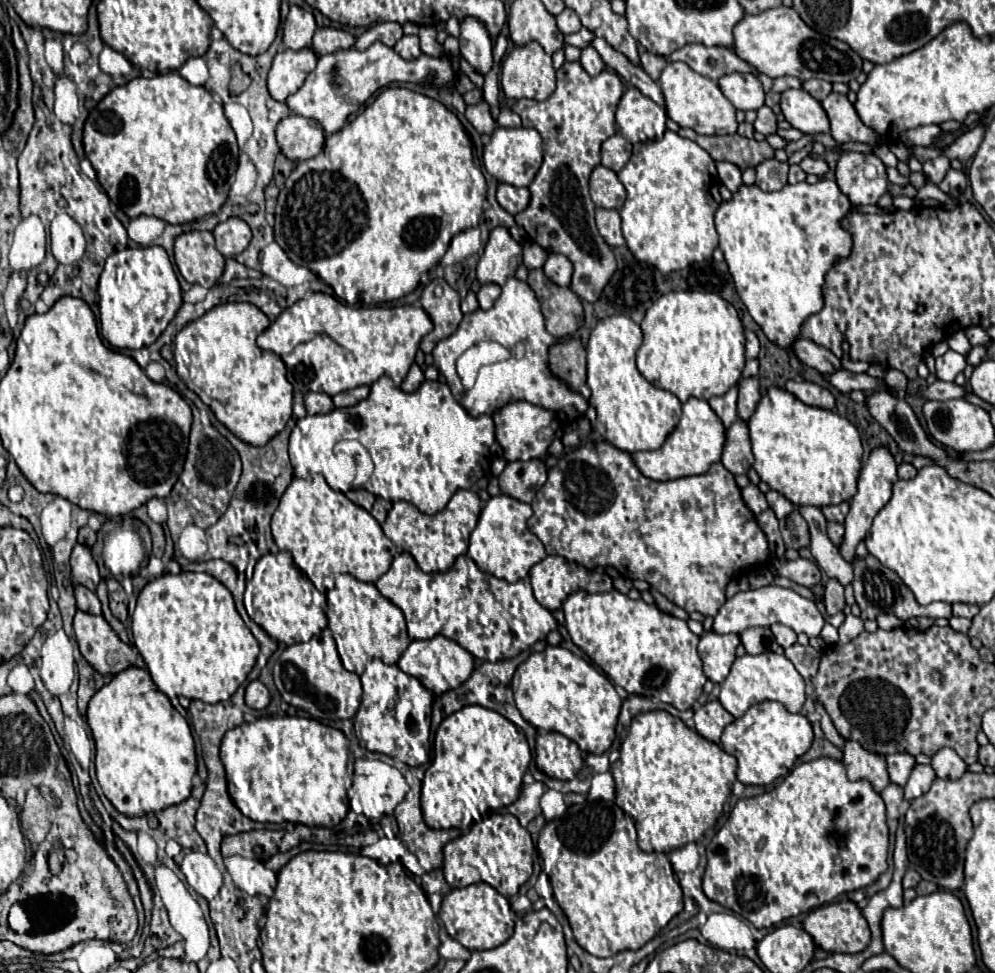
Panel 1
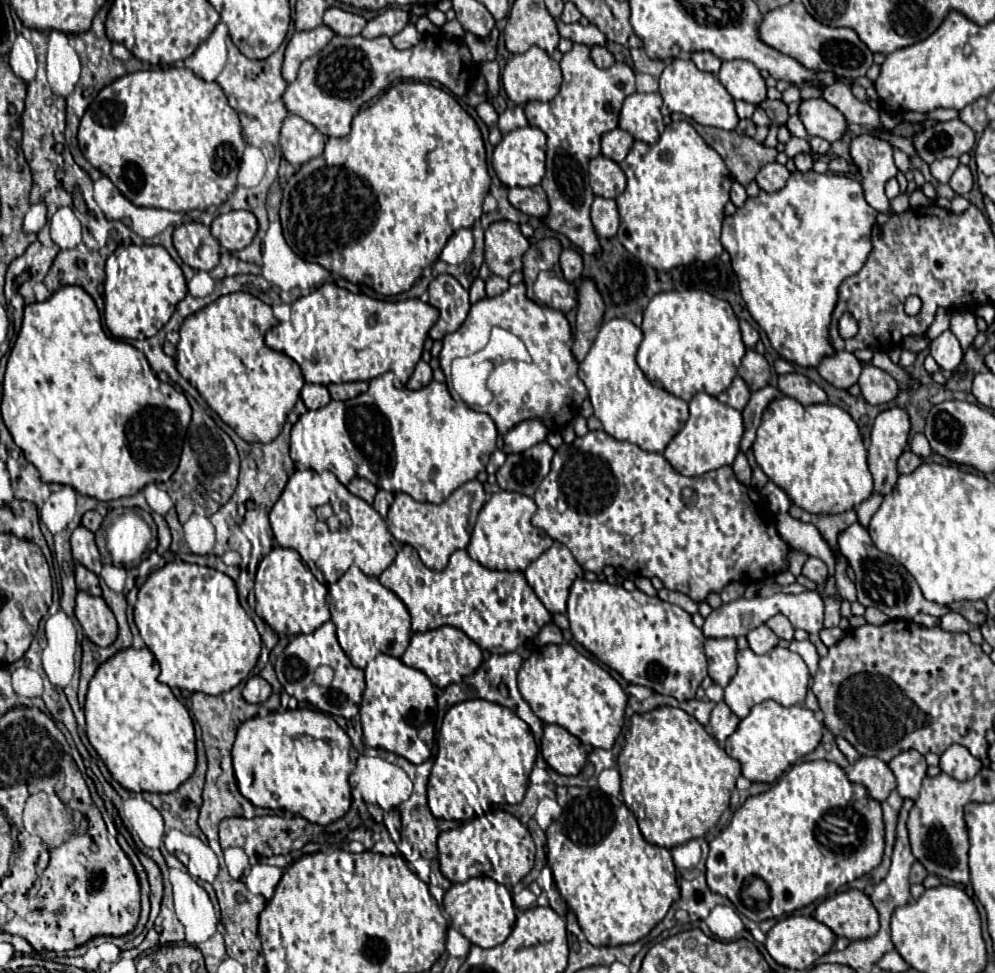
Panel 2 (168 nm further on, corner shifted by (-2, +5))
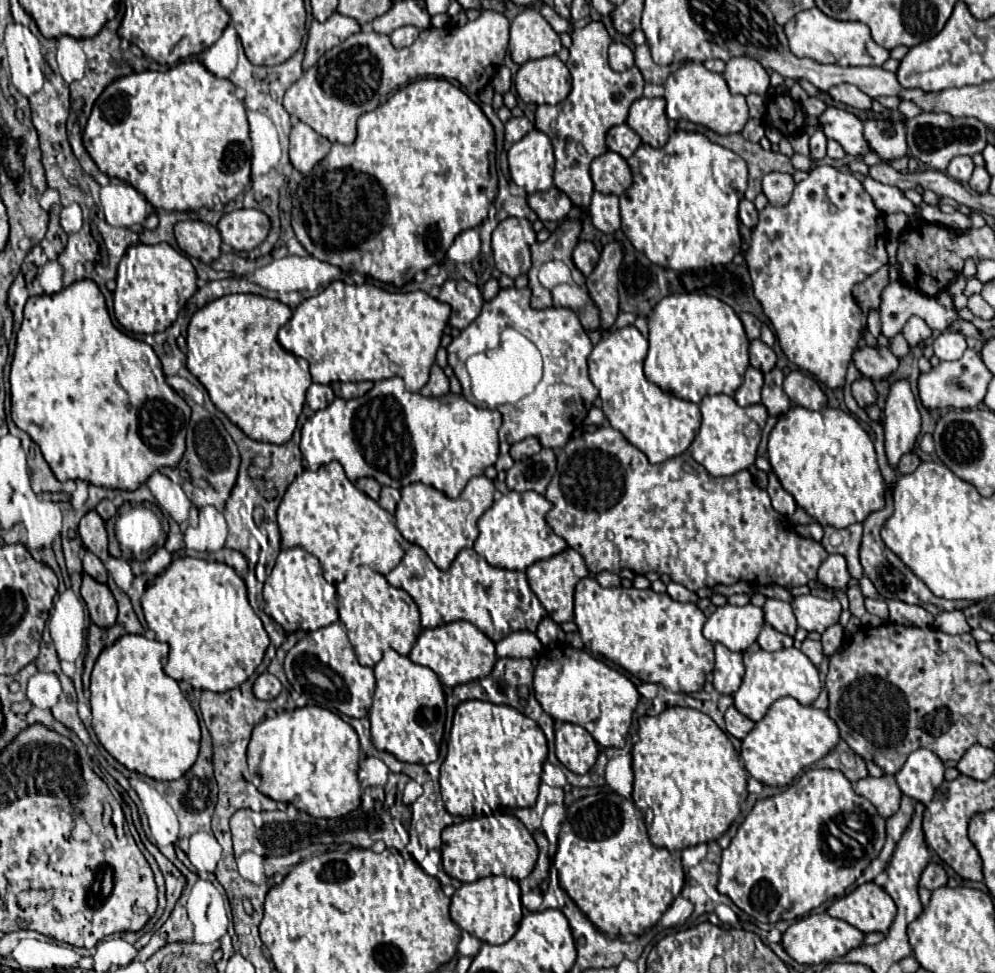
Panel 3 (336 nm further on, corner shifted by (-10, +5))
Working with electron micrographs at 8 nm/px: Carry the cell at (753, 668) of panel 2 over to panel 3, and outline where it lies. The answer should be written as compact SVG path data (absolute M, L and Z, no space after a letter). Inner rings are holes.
M797 647L781 649L775 653L769 653L763 649L745 651L743 661L745 661L747 673L743 677L739 691L733 695L733 699L735 699L735 707L751 721L763 719L769 705L779 697L795 697L801 705L811 705L821 693L821 679L819 679L817 667Z

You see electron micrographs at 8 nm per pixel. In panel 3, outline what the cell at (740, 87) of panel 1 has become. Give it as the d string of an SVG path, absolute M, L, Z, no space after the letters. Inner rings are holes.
M735 57L727 61L723 77L731 93L769 97L769 73L751 57Z

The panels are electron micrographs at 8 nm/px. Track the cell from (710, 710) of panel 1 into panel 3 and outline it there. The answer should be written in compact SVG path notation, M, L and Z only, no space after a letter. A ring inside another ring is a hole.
M733 705L725 711L725 725L727 725L727 733L737 737L737 739L743 739L751 729L753 729L753 721L745 715L741 715Z

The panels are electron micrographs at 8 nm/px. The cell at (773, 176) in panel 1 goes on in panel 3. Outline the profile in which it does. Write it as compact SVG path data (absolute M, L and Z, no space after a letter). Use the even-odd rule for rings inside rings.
M769 173L763 177L763 193L771 205L785 205L793 193L795 181L789 173Z

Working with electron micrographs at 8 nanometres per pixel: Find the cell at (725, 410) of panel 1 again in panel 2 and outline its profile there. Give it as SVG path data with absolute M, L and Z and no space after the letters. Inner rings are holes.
M735 377L733 383L731 383L731 387L727 391L723 391L721 395L717 395L717 399L721 403L725 403L725 405L741 411L741 409L745 409L747 401L749 401L749 395L751 395L751 391L749 391L747 383L741 377Z

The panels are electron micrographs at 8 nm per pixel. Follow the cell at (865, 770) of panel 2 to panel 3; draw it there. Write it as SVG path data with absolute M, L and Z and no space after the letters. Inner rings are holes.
M867 775L859 779L853 787L855 793L869 799L883 817L891 817L899 809L899 801L903 793L893 775L881 775L881 777Z

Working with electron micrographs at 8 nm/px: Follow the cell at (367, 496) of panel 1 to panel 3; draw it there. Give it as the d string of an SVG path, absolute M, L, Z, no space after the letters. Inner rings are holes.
M367 477L367 479L359 479L357 483L355 483L363 493L367 493L373 501L377 501L379 499L379 491L381 491L381 485L375 481L375 479L371 479L371 477Z

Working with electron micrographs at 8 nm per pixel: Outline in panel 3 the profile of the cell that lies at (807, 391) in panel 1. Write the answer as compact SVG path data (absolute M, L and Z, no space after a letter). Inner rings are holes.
M791 371L783 381L783 391L789 395L793 405L801 405L813 411L819 411L827 405L827 395L819 383L803 371Z

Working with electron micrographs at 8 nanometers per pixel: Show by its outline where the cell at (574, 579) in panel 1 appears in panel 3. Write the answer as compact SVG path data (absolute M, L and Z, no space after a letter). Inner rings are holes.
M567 547L563 553L559 555L553 555L549 559L543 559L543 561L537 561L533 563L527 571L527 579L529 579L529 585L533 589L533 593L539 597L539 601L545 605L549 617L555 621L555 623L565 623L565 621L573 621L573 593L575 593L575 585L589 575L589 569L583 561L583 557Z

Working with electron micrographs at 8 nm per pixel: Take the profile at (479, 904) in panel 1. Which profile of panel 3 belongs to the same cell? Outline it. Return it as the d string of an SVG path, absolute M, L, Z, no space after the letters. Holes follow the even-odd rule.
M483 877L475 883L463 883L451 897L451 919L469 935L491 945L507 943L517 933L522 917L521 891L517 881L509 877Z

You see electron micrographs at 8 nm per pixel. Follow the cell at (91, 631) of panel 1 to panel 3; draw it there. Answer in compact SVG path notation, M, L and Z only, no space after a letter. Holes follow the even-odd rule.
M83 575L83 583L81 583L81 597L89 609L89 617L91 621L101 627L113 627L117 621L117 603L115 597L111 595L107 585L95 583L95 579L91 579L89 575Z

